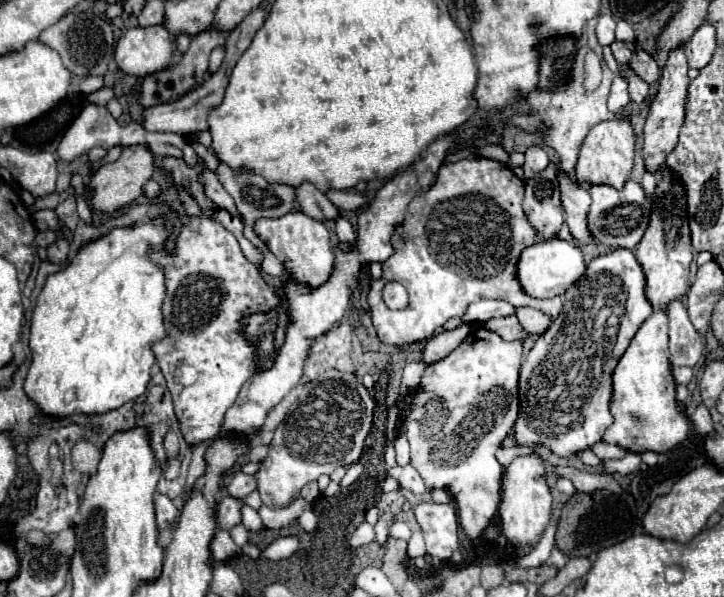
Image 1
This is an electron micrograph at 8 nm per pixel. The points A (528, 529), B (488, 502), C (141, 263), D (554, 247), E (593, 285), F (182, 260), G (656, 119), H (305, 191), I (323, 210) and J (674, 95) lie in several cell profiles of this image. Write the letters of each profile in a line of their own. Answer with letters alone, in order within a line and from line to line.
A
B
C
D
E
F
G J
H I

